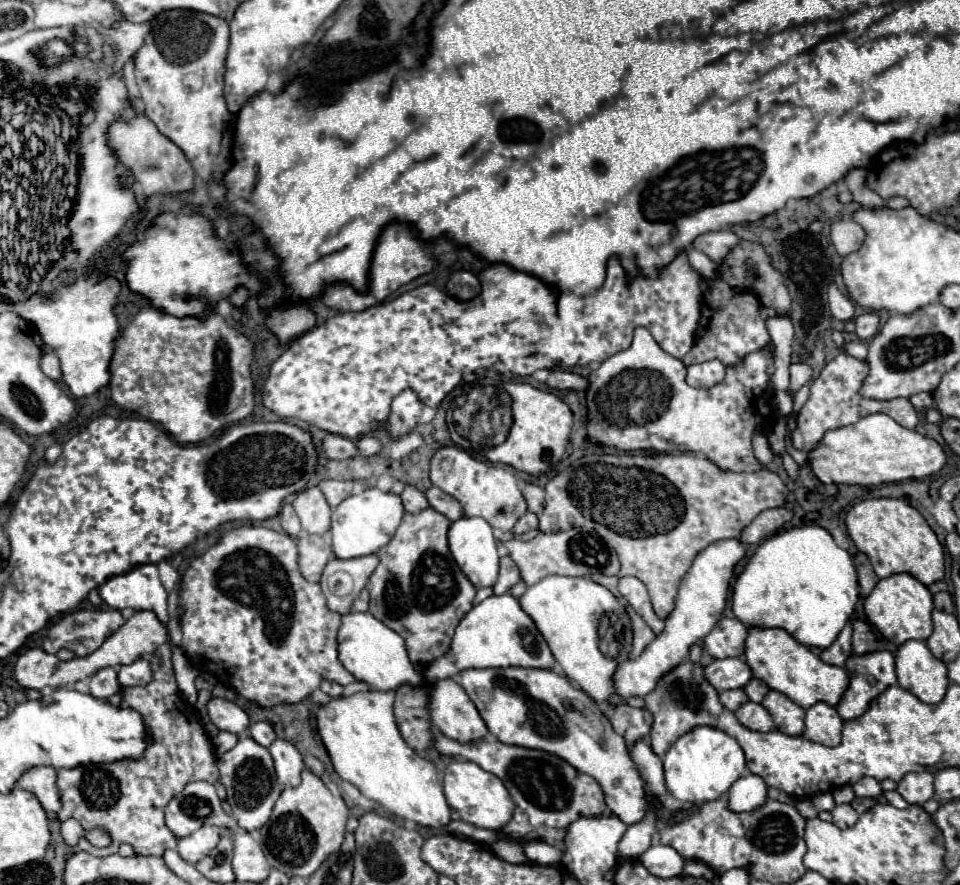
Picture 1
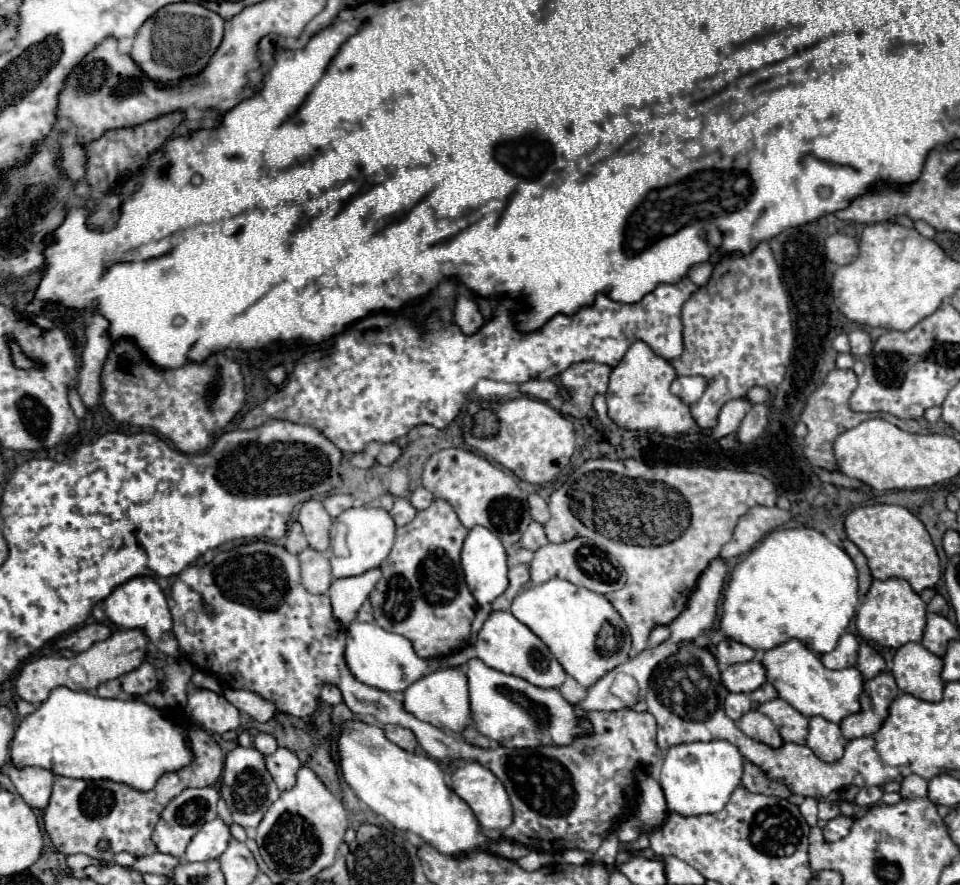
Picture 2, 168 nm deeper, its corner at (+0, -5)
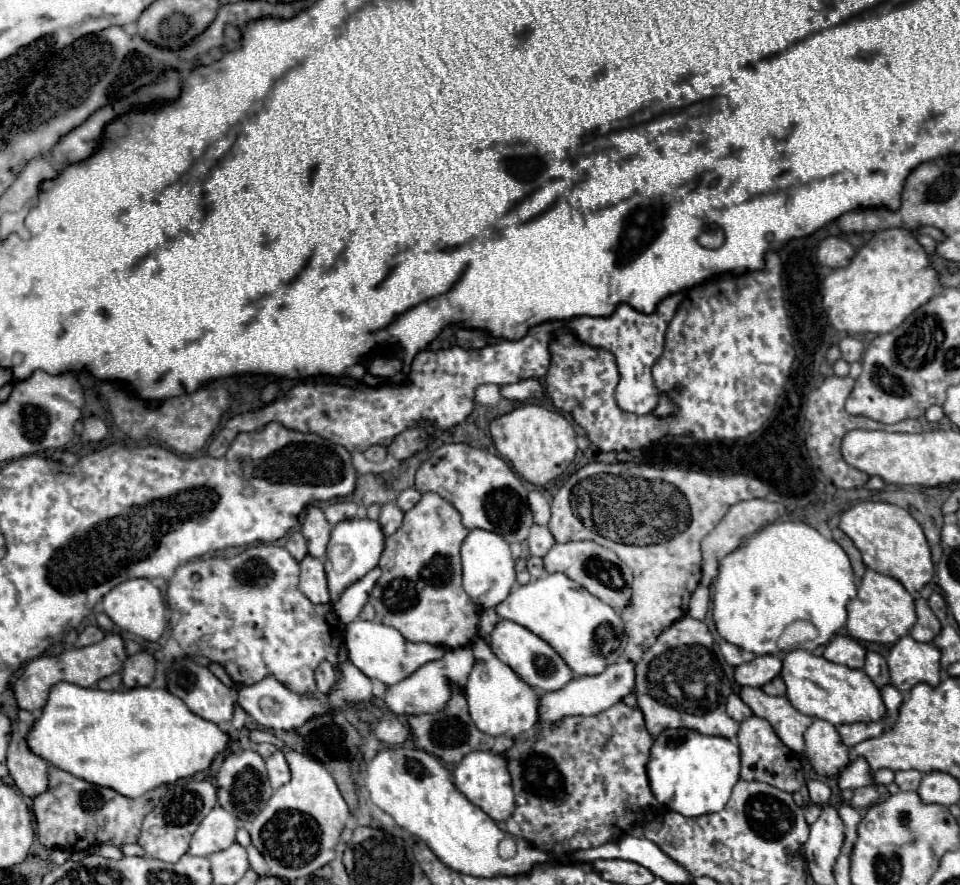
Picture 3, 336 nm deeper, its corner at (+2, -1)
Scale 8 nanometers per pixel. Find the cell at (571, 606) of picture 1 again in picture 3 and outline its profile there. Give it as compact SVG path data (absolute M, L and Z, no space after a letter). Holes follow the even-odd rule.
M550 573L534 583L520 585L496 607L500 619L514 621L544 639L576 675L598 675L616 663L626 647L620 615L564 573Z

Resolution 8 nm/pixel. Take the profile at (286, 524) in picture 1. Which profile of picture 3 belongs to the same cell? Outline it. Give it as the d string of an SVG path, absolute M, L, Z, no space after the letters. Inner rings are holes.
M292 533L286 541L286 549L292 553L296 561L302 561L306 557L306 539L302 537L302 533Z

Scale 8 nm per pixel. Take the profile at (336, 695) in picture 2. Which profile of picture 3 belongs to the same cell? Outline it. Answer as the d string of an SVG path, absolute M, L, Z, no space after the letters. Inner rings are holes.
M322 661L322 663L316 667L314 677L316 677L316 685L318 685L318 691L320 691L320 693L330 691L330 687L336 683L336 671L334 671L334 667L332 667L328 661Z

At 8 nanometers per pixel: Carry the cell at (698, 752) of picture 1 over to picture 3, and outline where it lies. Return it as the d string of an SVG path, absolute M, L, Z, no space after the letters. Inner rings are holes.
M666 729L658 737L654 737L654 743L650 747L650 759L646 763L646 773L650 781L650 789L656 797L656 801L670 811L676 811L686 817L700 817L706 813L722 811L724 805L730 799L732 787L740 779L740 749L736 743L732 743L726 737L710 737L702 735L692 729Z

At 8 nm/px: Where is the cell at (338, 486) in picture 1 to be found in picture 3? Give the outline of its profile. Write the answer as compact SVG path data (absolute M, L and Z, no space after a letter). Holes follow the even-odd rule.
M336 501L336 503L330 503L326 509L324 509L324 515L326 519L336 525L340 521L346 521L346 519L354 519L356 517L356 511L358 511L358 505L352 503L352 501Z

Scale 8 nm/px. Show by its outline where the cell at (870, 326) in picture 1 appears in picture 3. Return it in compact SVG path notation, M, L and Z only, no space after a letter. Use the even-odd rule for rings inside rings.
M844 337L840 343L838 343L838 349L842 353L842 359L848 361L848 363L854 363L854 361L860 361L862 359L862 343L856 339L856 337Z

